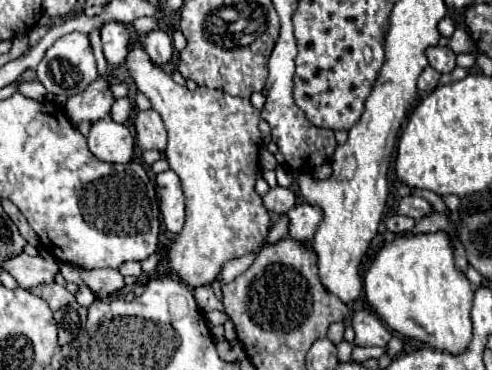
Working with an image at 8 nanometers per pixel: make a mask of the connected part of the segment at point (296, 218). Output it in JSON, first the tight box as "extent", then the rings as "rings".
{"extent":[289,202,321,242],"rings":[[[307,202],[293,206],[289,212],[289,236],[301,242],[311,242],[313,234],[321,222],[321,210]]]}

